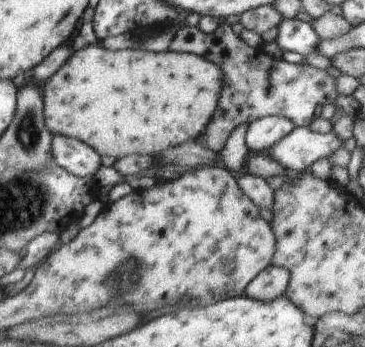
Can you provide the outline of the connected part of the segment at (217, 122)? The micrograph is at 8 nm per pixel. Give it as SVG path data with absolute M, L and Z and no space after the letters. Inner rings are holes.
M221 21L215 31L204 33L196 27L184 27L179 29L170 44L168 50L194 53L208 59L210 62L221 66L225 74L225 81L221 88L218 107L212 115L212 120L207 124L207 130L196 141L204 144L215 152L221 151L228 140L230 133L243 122L255 121L268 115L282 115L289 118L296 127L309 126L315 119L316 108L326 103L334 103L338 96L335 88L335 78L324 69L317 69L306 61L301 64L289 63L284 59L270 57L262 49L263 45L252 47L244 43L226 21Z

